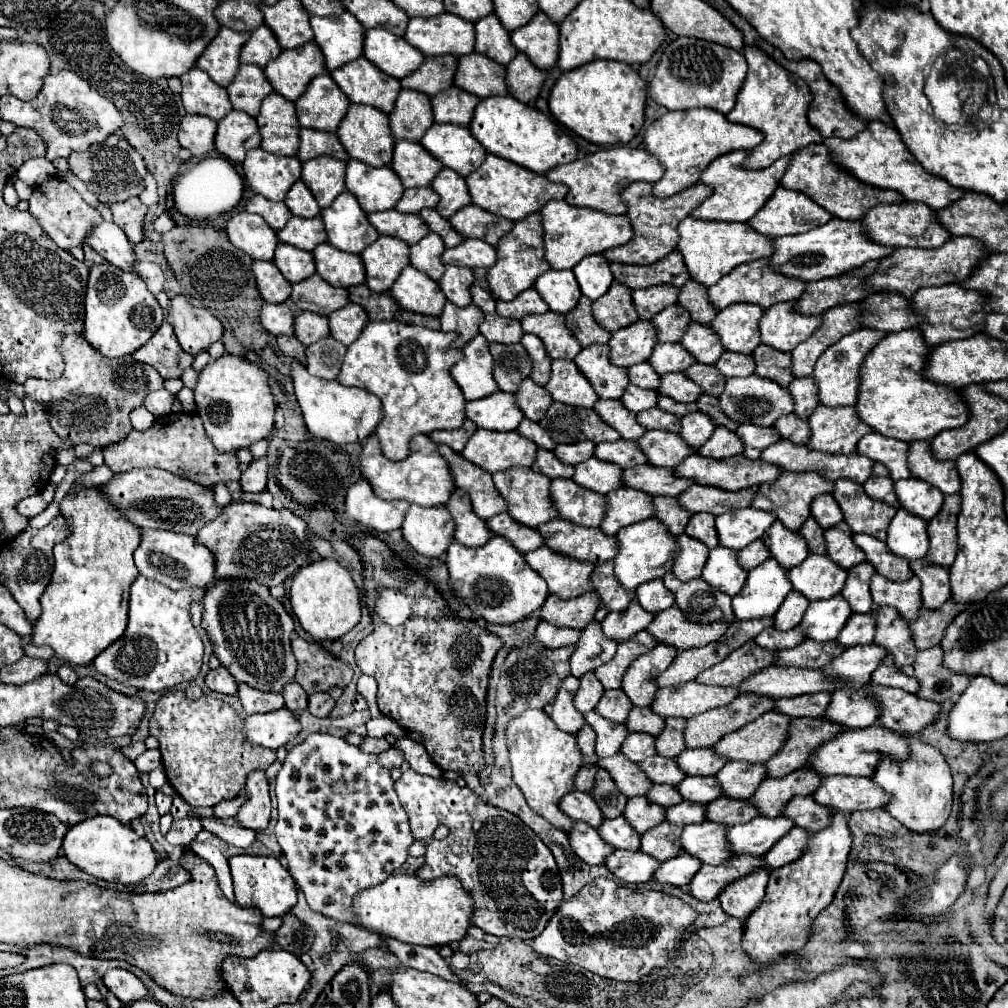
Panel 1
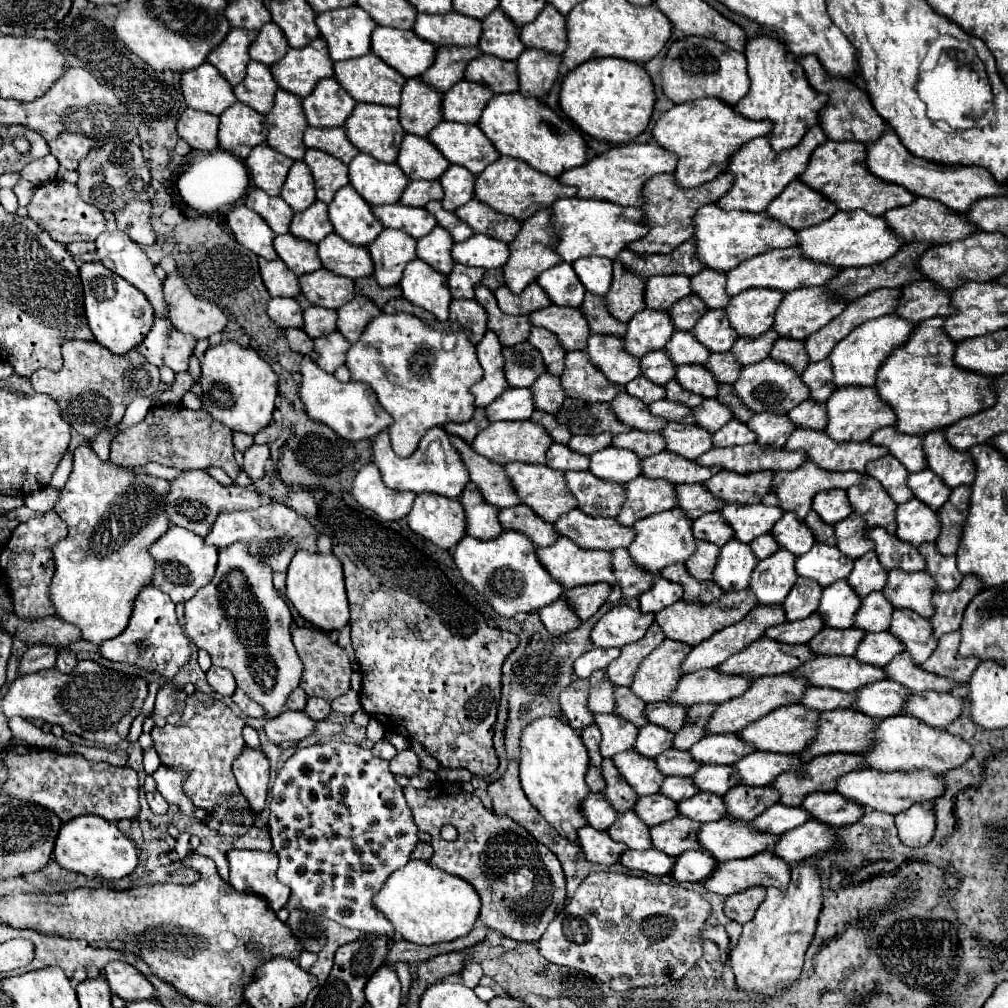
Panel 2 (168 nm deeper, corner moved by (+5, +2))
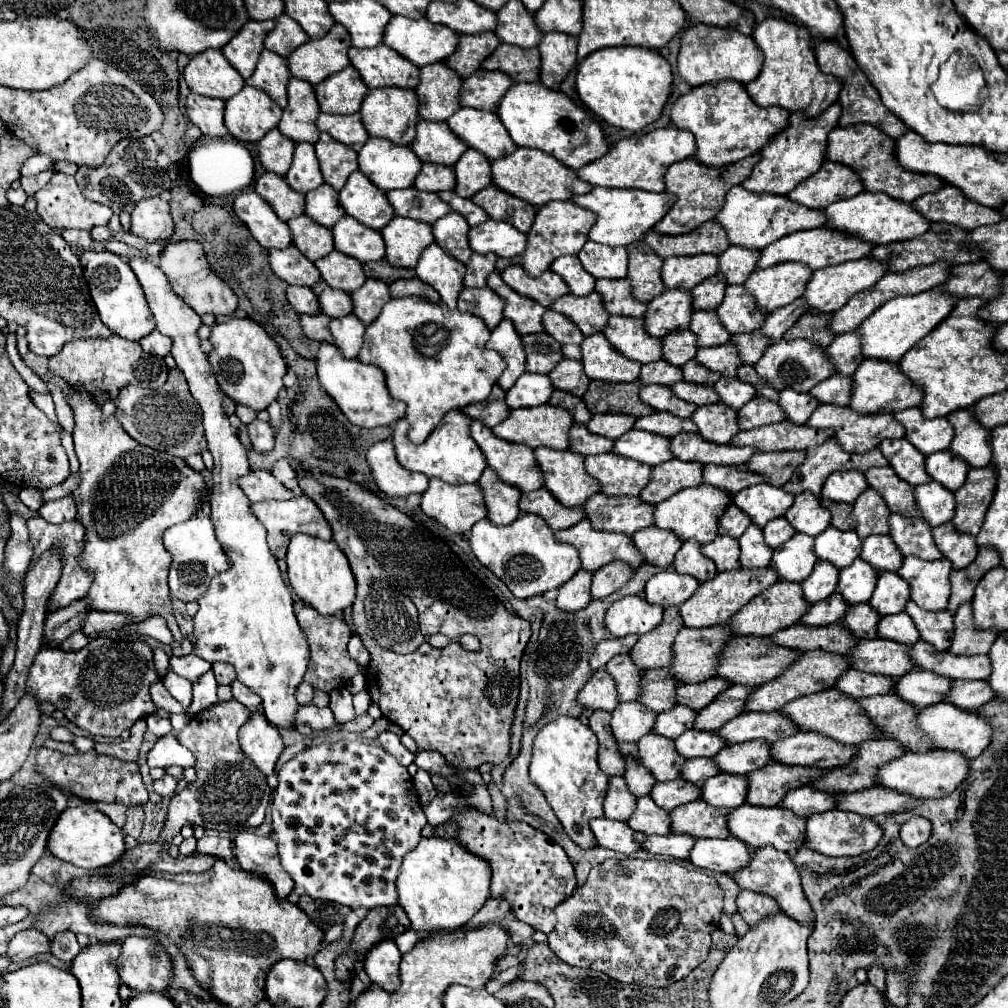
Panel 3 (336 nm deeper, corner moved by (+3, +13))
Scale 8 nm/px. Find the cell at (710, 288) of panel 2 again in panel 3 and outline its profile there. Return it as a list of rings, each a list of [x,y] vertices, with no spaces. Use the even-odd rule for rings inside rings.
[[[730,245],[728,251],[720,255],[720,273],[724,273],[730,285],[742,285],[756,269],[754,265],[758,263],[758,259],[760,259],[758,249]]]

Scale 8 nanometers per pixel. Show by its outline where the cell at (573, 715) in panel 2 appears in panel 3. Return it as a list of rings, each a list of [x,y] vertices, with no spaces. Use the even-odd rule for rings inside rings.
[[[598,669],[592,679],[584,685],[584,689],[578,693],[578,701],[588,709],[604,709],[614,711],[618,701],[618,691],[612,675],[606,669]]]

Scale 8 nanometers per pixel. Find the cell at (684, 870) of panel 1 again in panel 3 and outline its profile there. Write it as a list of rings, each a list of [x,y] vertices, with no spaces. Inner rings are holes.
[[[736,837],[726,839],[698,839],[690,851],[690,861],[694,867],[716,871],[716,873],[734,873],[736,869],[746,867],[752,861],[754,849]]]

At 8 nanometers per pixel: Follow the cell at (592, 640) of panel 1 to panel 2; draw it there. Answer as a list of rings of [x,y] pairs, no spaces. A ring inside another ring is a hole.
[[[592,648],[574,662],[574,674],[578,678],[588,678],[594,670],[606,668],[618,656],[618,652],[618,648]]]

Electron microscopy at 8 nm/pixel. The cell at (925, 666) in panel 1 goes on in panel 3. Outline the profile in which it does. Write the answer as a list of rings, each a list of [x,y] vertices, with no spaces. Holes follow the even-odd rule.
[[[962,603],[958,607],[954,625],[956,625],[956,631],[950,647],[950,653],[954,655],[984,655],[990,651],[992,643],[998,637],[996,629],[986,629],[986,631],[976,629],[970,603]]]

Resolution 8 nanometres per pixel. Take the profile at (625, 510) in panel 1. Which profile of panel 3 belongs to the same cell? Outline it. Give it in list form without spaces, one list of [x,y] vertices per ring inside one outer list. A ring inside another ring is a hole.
[[[670,459],[666,463],[654,467],[652,481],[650,481],[650,485],[646,485],[646,489],[642,489],[640,497],[642,497],[642,501],[656,505],[656,503],[672,497],[680,489],[700,485],[702,471],[704,471],[702,463]]]

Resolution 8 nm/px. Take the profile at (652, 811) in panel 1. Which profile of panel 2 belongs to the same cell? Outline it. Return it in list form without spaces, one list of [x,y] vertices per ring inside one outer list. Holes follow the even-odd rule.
[[[660,794],[638,798],[632,810],[636,812],[636,816],[646,826],[656,826],[656,824],[662,824],[662,822],[672,820],[674,816],[678,816],[676,802],[674,800],[668,800],[666,796],[660,796]]]

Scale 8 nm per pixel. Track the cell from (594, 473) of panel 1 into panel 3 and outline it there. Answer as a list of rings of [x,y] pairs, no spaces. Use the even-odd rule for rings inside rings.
[[[632,429],[630,433],[618,437],[614,441],[614,453],[648,463],[652,467],[674,457],[670,451],[670,437],[646,433],[640,429]]]

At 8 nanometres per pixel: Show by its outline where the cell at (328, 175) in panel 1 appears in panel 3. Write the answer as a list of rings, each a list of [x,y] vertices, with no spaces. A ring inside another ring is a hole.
[[[320,133],[320,141],[316,143],[316,155],[320,161],[320,169],[324,181],[340,191],[348,175],[358,169],[358,153],[344,143],[338,143],[328,133]]]

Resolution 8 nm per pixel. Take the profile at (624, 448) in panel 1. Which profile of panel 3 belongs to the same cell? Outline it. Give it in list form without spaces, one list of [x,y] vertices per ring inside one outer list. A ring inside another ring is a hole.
[[[652,413],[648,417],[640,417],[634,425],[634,429],[642,429],[642,431],[650,431],[650,433],[658,433],[664,437],[674,437],[682,431],[698,431],[698,427],[694,425],[694,421],[690,419],[682,419],[676,417],[672,413]]]

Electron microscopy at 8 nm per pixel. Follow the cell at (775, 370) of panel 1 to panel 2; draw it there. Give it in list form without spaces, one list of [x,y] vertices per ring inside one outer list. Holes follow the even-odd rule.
[[[778,338],[772,346],[770,358],[790,366],[796,374],[804,372],[804,368],[808,366],[808,358],[804,356],[804,342],[800,340],[780,340]]]

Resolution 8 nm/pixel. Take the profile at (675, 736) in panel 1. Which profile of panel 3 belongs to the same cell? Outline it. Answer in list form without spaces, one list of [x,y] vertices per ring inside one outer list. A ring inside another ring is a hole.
[[[730,685],[718,699],[714,699],[712,705],[702,709],[696,717],[694,729],[700,731],[718,731],[722,725],[726,725],[730,719],[738,717],[746,705],[746,699],[756,691],[756,687],[746,685]]]

